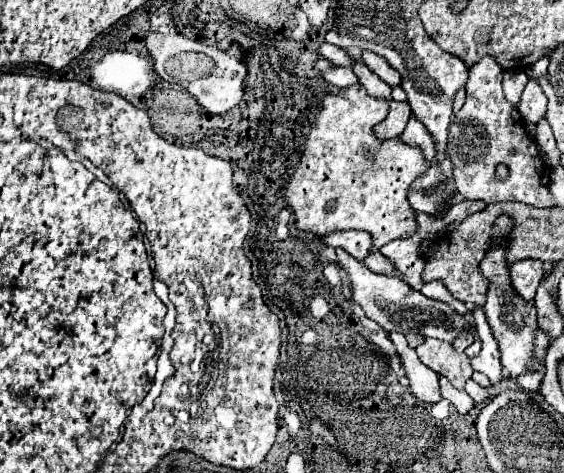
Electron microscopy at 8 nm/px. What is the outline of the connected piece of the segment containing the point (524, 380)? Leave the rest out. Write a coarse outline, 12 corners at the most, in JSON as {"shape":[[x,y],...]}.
{"shape":[[521,373],[517,383],[527,391],[537,391],[541,373]]}

